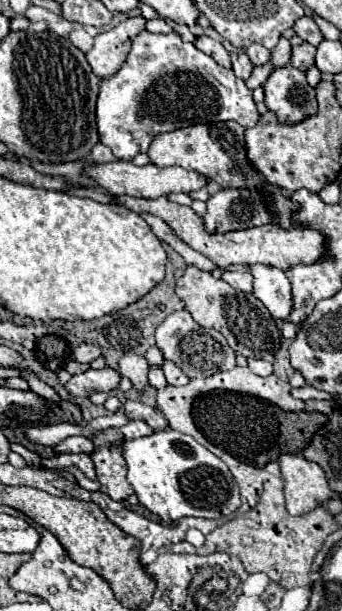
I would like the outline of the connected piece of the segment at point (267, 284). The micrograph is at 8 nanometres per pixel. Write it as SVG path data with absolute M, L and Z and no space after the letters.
M253 265L251 275L253 275L253 295L269 309L283 337L293 339L297 335L297 325L287 321L287 315L293 311L291 283L287 275L281 269L269 265Z

